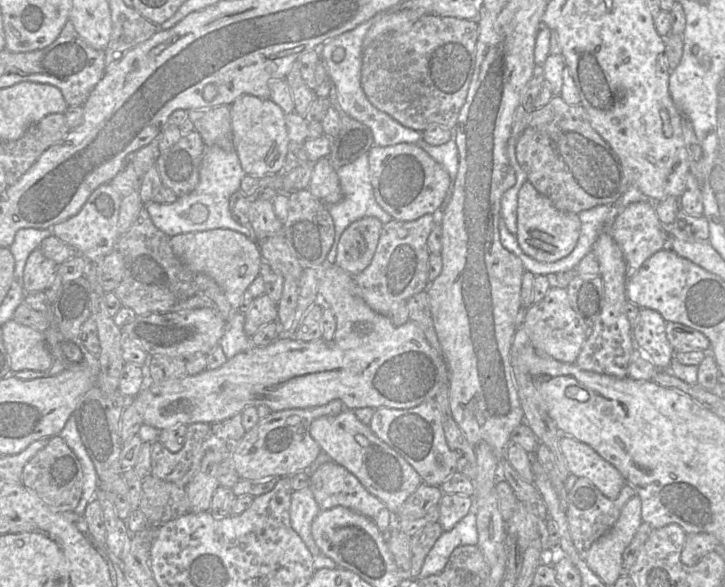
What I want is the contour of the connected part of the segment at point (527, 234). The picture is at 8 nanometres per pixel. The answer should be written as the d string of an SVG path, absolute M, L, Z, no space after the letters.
M527 181L523 184L518 194L515 236L526 255L542 263L556 262L573 251L579 239L580 230L579 214L557 209L552 201L540 194L531 183Z

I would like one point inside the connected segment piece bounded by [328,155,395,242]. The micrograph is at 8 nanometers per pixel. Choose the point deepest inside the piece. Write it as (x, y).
(358, 201)

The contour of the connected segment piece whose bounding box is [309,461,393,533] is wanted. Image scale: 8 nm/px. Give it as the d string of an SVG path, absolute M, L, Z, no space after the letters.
M332 461L320 465L313 473L310 473L309 488L320 511L342 506L368 517L383 533L388 531L393 518L392 513L381 500L369 493L361 482L343 466Z

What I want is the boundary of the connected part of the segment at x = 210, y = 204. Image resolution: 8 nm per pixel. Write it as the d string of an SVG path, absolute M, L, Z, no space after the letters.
M219 146L205 147L197 187L191 193L179 197L174 203L148 202L145 203L145 209L154 225L170 237L191 232L231 229L255 238L253 228L239 223L230 210L230 197L240 190L241 181L245 176L234 148L226 151Z

